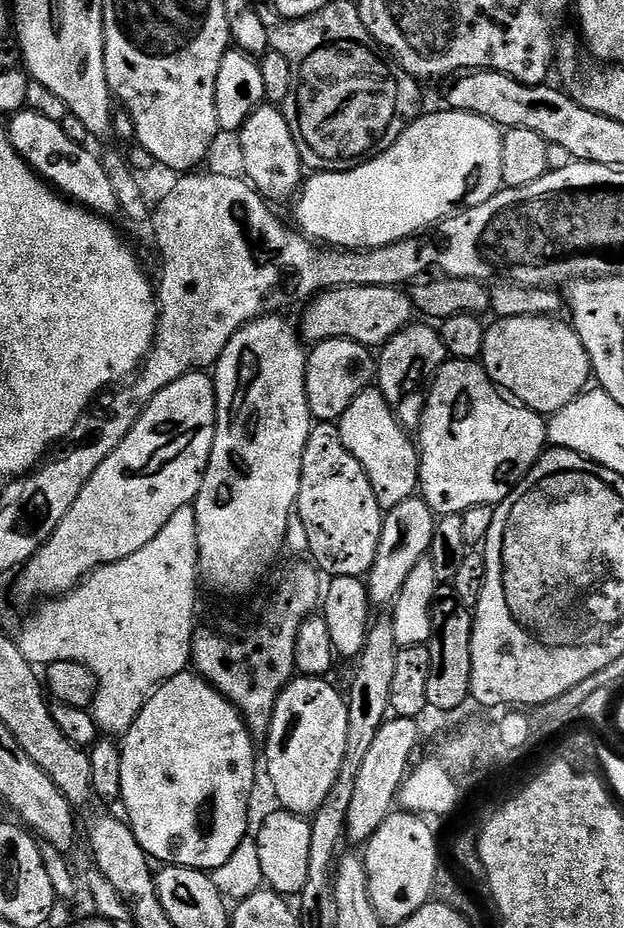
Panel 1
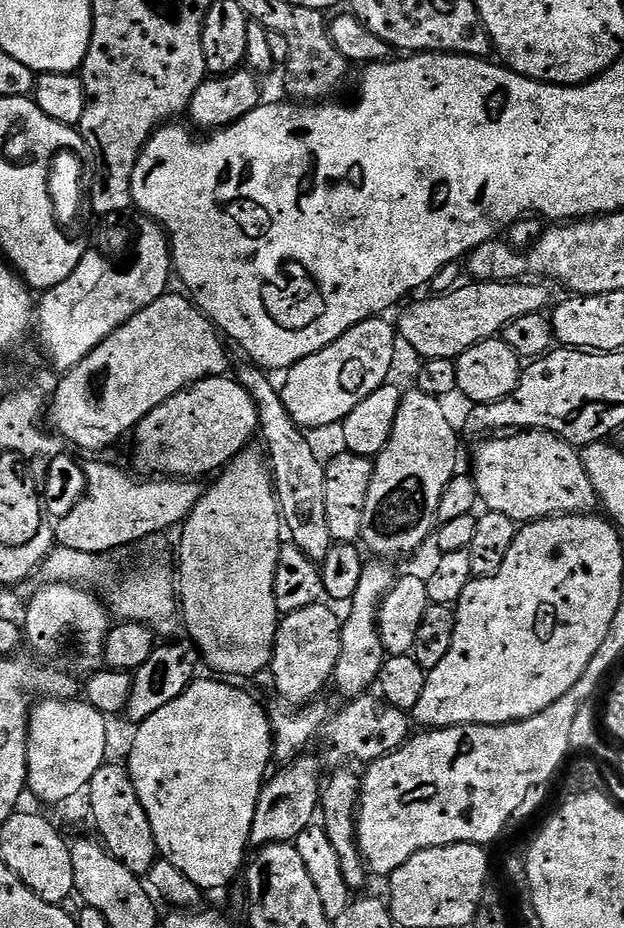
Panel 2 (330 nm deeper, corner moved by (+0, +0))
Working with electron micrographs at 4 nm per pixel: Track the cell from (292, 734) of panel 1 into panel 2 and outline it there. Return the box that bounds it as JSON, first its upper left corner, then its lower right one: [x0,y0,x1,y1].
[270,602,342,706]

